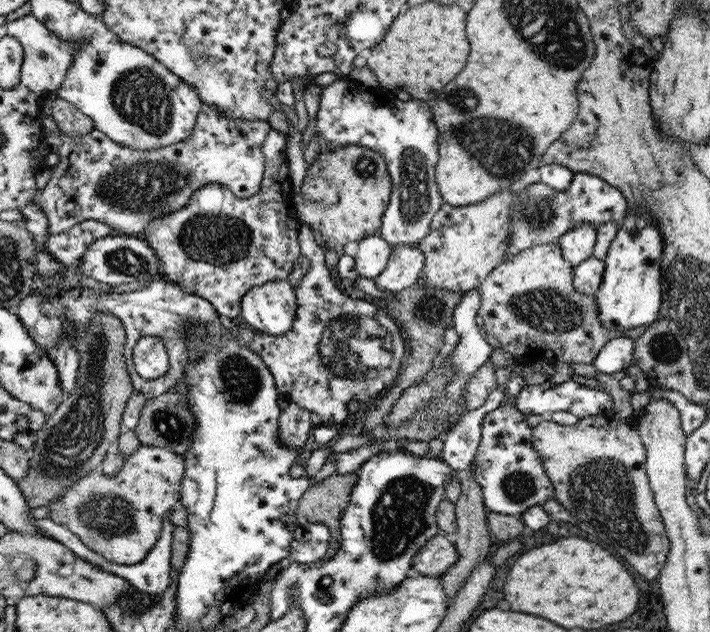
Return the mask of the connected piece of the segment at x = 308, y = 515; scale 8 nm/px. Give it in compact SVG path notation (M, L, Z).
M357 470L350 474L327 477L308 488L297 506L299 525L326 524L330 528L330 547L321 558L322 562L330 560L340 548L340 518L350 502L350 492L357 480Z

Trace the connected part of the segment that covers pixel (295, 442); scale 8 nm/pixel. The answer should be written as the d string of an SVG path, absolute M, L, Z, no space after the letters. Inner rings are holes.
M288 403L281 414L281 443L284 447L301 447L309 444L313 429L312 413L296 403Z

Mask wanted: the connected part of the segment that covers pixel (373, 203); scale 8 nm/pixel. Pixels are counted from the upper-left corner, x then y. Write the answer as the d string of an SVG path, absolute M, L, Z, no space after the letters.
M342 145L334 149L324 149L307 168L307 174L300 188L300 196L293 203L297 219L306 226L320 231L328 250L340 253L348 242L360 241L366 236L380 232L383 214L390 203L391 180L386 172L386 162L380 153L360 145Z

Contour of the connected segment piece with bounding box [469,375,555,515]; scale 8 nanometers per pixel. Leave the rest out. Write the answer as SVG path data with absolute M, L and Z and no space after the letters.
M518 375L505 384L501 404L482 420L481 442L469 467L482 485L485 507L498 514L521 515L528 508L555 498L554 485L540 464L540 453L532 447L533 427L526 423L527 417L514 403L524 384Z

